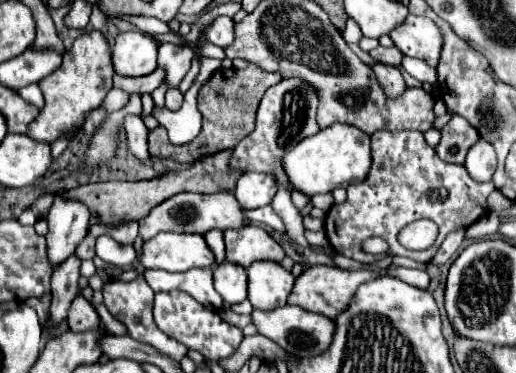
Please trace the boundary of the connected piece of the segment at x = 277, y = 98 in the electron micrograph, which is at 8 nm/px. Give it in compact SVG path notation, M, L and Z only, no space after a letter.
M284 79L278 85L270 87L260 103L258 109L258 121L252 135L248 135L244 141L240 141L230 155L230 171L238 173L250 173L250 171L264 171L276 175L276 179L288 189L294 191L290 185L284 167L282 157L298 145L302 139L314 135L320 131L316 123L316 109L318 109L318 93L312 85L304 83L302 79Z

